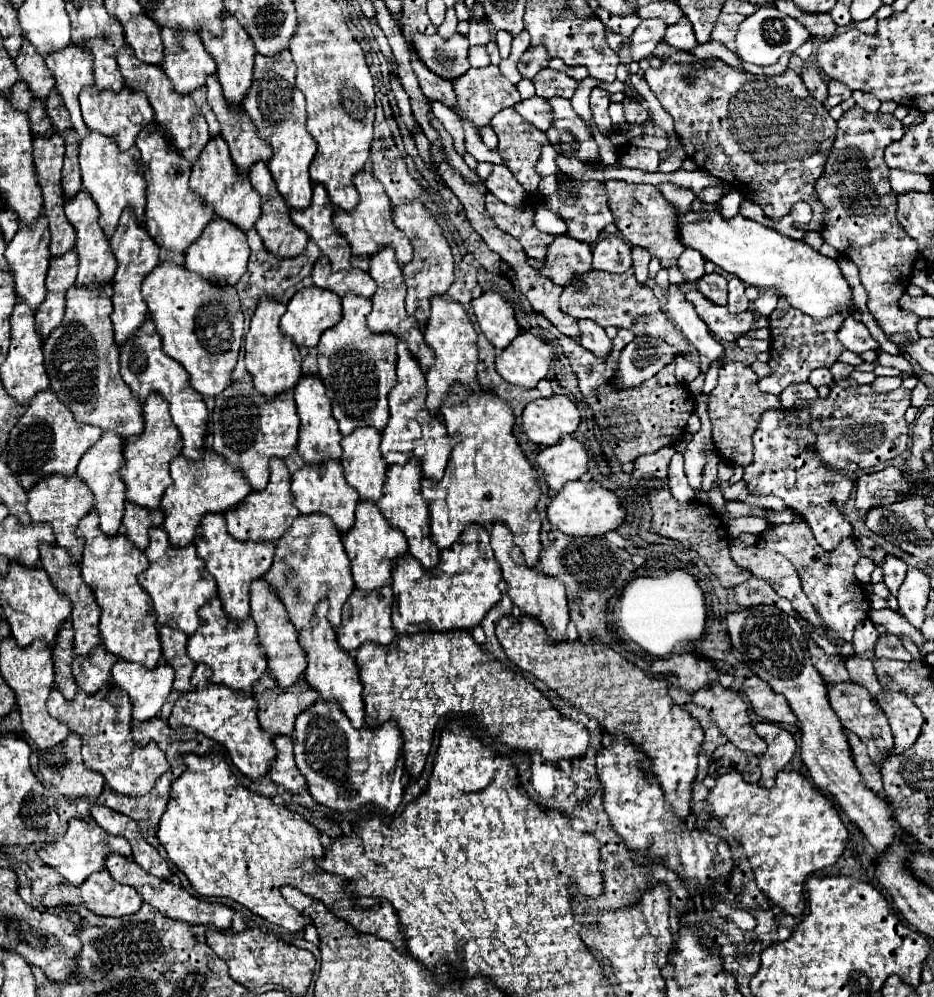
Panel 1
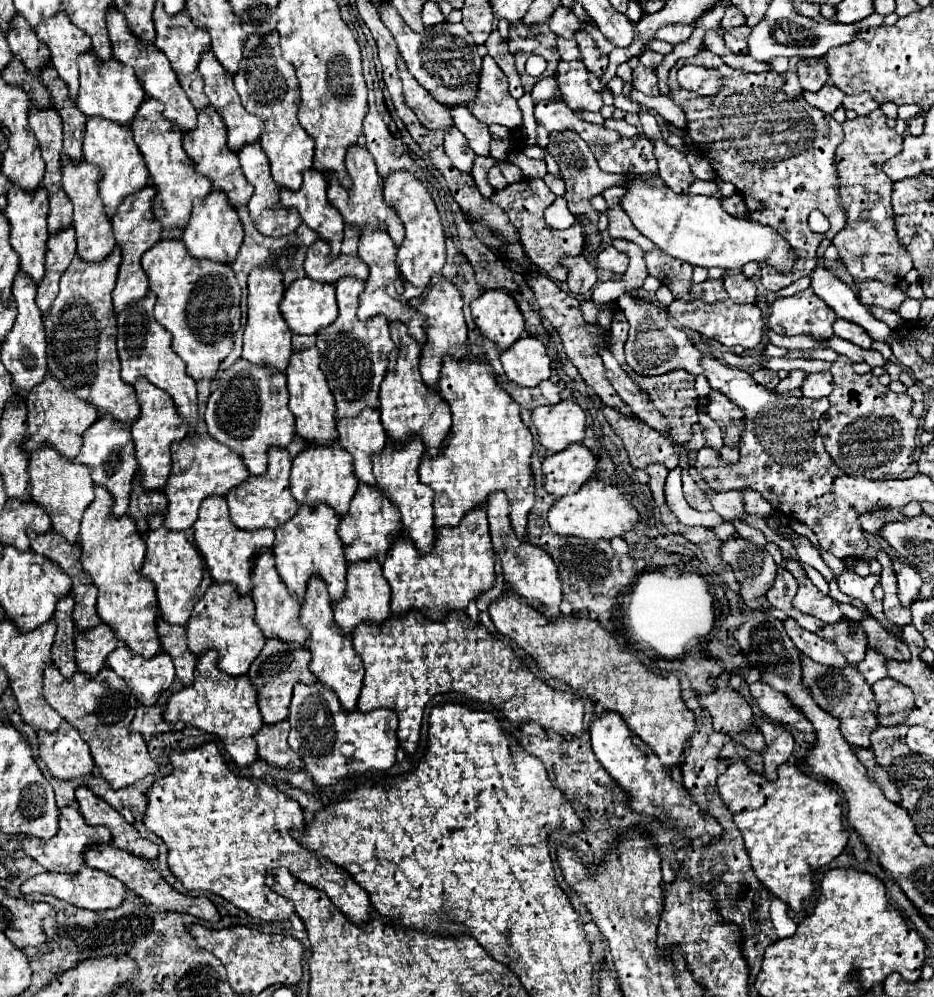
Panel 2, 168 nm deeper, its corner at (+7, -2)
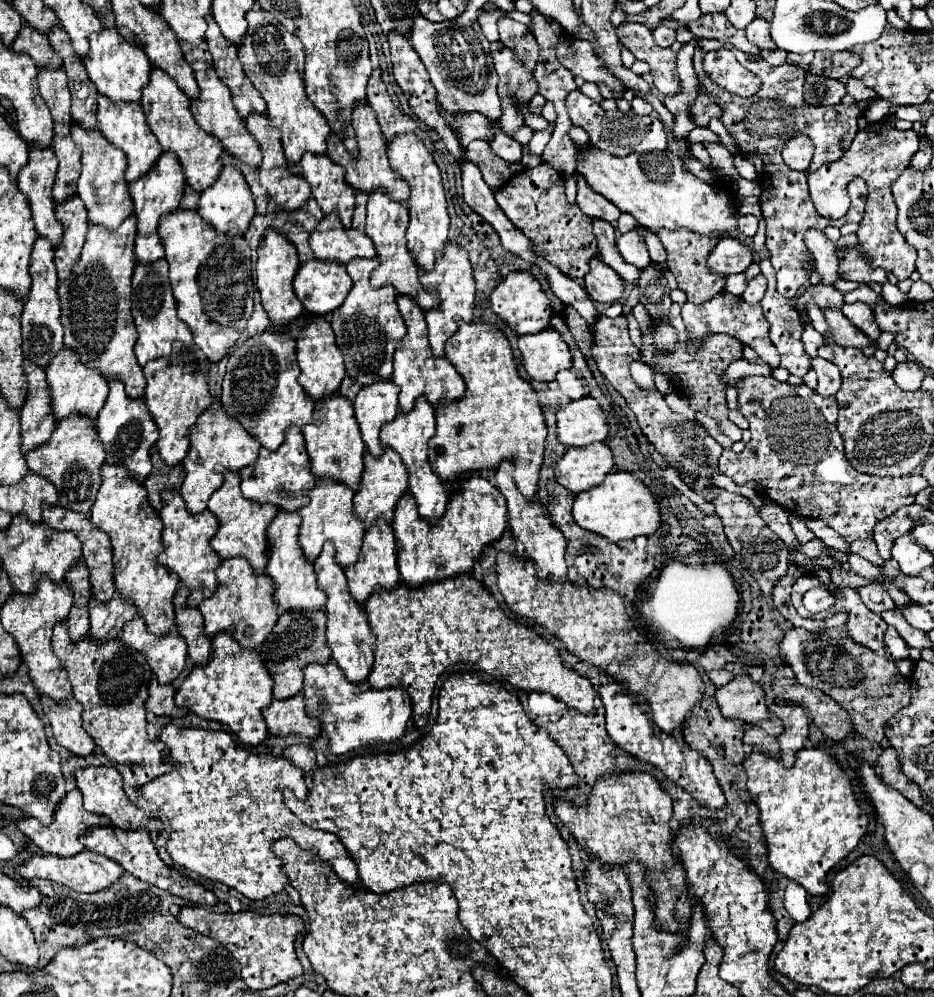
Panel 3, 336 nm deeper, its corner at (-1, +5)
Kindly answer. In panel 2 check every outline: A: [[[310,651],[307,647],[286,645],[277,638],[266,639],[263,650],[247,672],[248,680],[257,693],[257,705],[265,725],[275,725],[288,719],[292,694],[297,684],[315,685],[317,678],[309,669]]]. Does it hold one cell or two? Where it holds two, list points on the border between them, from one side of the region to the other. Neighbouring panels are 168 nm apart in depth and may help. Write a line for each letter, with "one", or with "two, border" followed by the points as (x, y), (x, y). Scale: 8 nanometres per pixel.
A: one

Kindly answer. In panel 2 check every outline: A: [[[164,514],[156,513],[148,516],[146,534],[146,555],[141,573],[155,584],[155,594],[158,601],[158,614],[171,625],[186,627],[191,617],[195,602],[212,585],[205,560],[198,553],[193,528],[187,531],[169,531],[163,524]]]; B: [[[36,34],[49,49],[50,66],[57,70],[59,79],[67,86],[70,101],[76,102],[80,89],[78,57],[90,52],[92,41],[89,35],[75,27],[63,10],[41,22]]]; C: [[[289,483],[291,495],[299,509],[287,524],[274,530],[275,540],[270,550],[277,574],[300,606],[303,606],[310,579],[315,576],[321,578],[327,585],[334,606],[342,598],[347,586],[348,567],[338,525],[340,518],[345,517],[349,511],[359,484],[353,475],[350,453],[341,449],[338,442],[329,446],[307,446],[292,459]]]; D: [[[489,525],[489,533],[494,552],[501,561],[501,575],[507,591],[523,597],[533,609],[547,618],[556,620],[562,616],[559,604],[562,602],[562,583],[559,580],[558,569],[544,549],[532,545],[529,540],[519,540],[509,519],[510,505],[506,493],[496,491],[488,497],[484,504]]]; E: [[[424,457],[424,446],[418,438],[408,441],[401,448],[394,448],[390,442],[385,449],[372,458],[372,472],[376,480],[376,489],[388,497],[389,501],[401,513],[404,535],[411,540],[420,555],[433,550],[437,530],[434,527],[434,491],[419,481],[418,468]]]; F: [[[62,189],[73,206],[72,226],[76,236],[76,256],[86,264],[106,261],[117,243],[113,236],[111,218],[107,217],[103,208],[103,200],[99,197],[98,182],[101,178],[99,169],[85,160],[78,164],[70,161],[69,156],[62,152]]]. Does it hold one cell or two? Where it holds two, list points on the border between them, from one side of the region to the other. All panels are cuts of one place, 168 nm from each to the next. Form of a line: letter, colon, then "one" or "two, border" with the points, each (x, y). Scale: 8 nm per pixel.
A: one
B: one
C: two, border (299, 506), (302, 504), (314, 505), (324, 503), (339, 518)
D: one
E: one
F: one

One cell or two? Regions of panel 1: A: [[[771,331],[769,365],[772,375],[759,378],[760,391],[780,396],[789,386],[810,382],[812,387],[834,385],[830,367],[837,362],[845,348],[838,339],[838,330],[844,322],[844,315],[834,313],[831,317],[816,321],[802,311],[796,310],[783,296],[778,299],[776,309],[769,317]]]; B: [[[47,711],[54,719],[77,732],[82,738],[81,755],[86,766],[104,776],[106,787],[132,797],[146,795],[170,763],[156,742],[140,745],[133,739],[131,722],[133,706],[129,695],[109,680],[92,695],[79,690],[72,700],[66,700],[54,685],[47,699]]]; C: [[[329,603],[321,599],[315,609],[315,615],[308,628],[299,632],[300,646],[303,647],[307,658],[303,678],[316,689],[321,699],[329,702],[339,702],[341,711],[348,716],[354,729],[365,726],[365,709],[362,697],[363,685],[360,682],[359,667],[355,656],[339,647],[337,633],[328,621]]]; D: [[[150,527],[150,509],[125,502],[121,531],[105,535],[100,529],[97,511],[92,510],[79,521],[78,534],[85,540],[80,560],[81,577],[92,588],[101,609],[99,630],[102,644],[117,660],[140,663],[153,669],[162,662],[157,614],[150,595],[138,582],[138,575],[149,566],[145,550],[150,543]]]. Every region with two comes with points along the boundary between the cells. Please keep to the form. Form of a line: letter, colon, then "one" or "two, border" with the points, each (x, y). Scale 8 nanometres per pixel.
A: two, border (829, 368), (816, 368), (809, 375), (809, 381)
B: one
C: one
D: two, border (123, 530), (123, 533), (136, 546), (144, 550)

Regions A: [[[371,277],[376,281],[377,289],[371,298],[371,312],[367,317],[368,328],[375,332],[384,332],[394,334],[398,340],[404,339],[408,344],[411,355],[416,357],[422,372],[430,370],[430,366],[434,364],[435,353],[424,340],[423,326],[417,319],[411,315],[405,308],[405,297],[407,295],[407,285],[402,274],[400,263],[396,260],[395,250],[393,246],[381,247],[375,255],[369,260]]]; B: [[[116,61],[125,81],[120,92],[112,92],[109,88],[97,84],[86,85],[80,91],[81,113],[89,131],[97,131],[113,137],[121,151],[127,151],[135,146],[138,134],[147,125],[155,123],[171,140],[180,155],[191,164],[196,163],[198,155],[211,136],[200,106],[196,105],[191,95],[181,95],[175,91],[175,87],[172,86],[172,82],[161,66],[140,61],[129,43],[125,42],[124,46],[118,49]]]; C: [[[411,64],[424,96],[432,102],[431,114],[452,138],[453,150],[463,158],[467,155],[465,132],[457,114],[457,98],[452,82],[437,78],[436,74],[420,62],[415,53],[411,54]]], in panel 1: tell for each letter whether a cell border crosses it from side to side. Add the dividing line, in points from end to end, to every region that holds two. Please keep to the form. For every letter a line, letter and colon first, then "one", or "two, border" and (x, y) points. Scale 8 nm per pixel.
A: one
B: two, border (124, 84), (130, 89), (141, 91), (147, 97), (154, 122)
C: two, border (432, 102), (439, 101), (456, 112)

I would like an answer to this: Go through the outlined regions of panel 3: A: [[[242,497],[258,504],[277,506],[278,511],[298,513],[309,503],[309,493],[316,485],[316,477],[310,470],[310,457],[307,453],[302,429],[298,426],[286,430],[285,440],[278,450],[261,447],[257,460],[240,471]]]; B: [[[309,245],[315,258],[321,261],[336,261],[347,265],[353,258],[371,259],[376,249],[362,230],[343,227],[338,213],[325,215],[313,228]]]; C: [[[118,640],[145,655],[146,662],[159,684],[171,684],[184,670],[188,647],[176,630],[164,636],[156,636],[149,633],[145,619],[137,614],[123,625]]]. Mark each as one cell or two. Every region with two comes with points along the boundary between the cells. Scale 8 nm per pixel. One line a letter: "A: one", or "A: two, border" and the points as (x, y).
A: one
B: one
C: one

